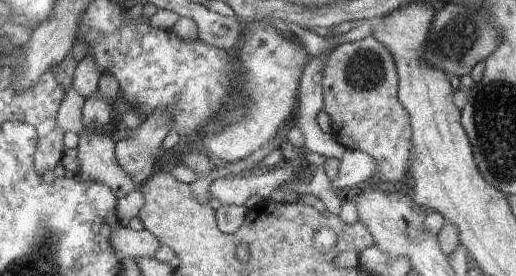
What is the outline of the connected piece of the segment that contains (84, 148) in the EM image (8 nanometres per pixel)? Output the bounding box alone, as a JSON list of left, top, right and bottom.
[76,127,136,200]

